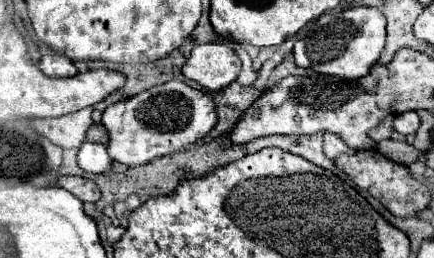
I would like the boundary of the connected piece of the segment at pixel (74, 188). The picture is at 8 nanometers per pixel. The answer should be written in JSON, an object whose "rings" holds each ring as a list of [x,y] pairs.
{"rings":[[[60,177],[58,179],[58,185],[64,187],[66,191],[70,191],[72,195],[76,195],[84,203],[96,203],[100,199],[100,191],[98,191],[98,187],[90,179],[82,179],[82,177]]]}

